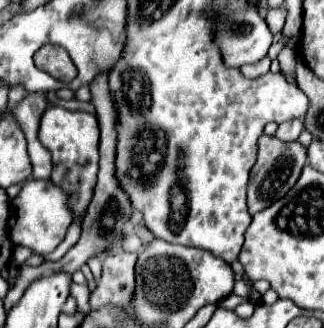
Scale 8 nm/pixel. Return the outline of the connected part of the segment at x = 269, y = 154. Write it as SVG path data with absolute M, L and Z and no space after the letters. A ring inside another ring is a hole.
M262 135L258 139L258 161L250 171L250 185L248 185L250 215L254 215L254 213L266 209L268 205L272 205L274 201L282 199L284 193L288 193L292 189L292 185L296 183L296 179L300 177L304 163L306 163L306 147L302 147L298 141L280 143L276 137ZM282 185L286 185L286 187L282 187ZM276 191L278 191L278 195L276 195ZM252 195L256 195L256 201L252 201Z

